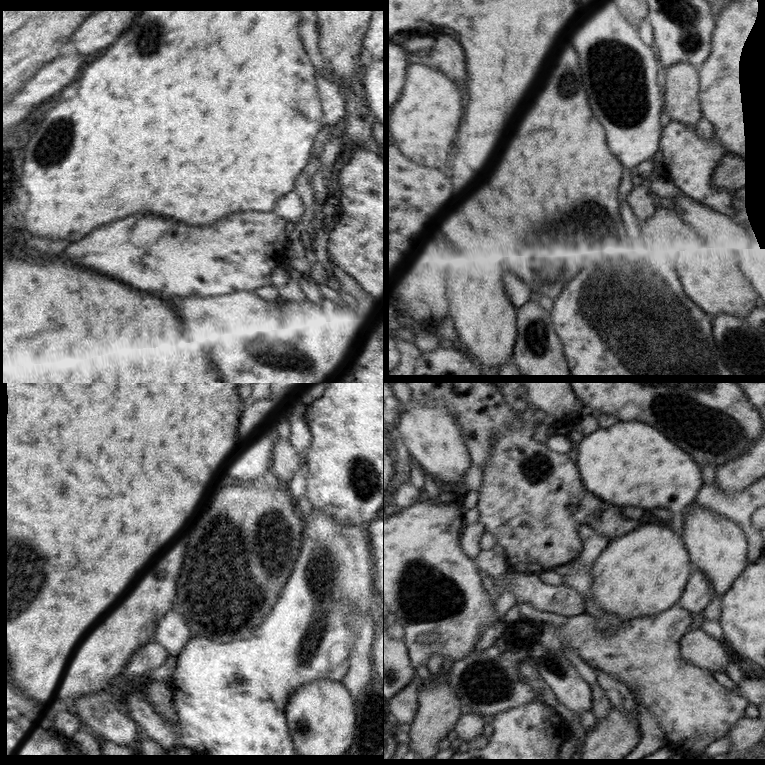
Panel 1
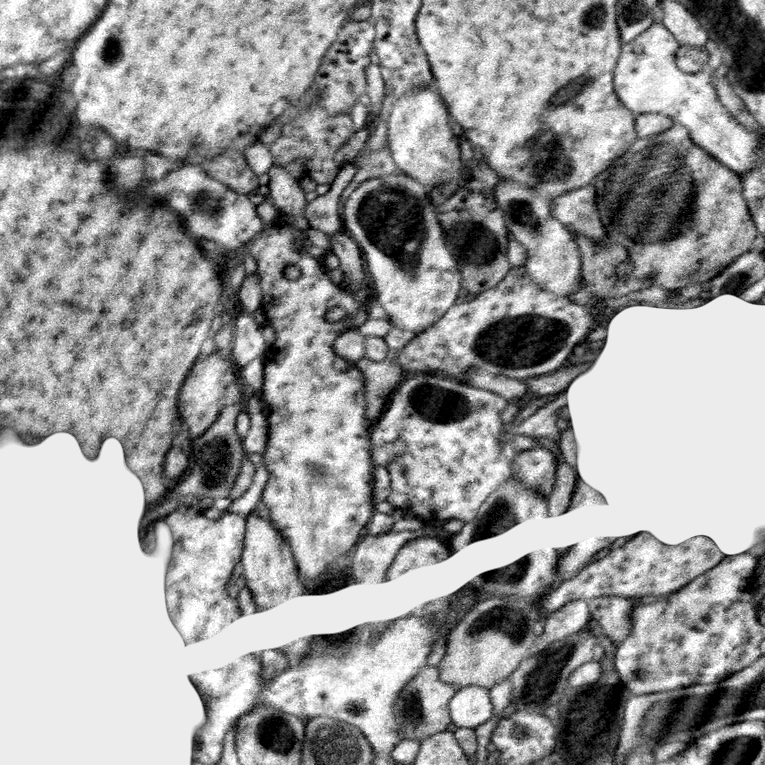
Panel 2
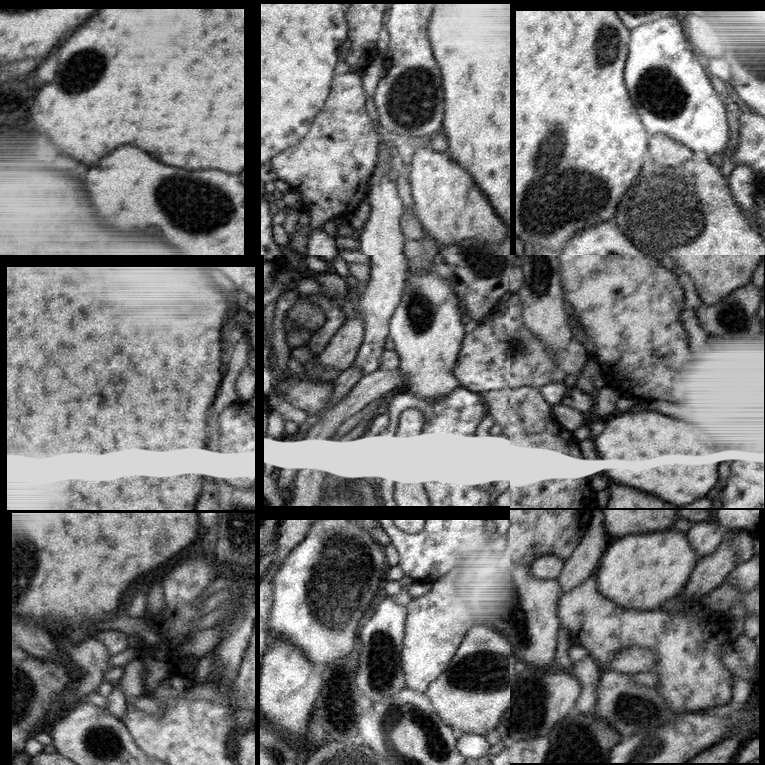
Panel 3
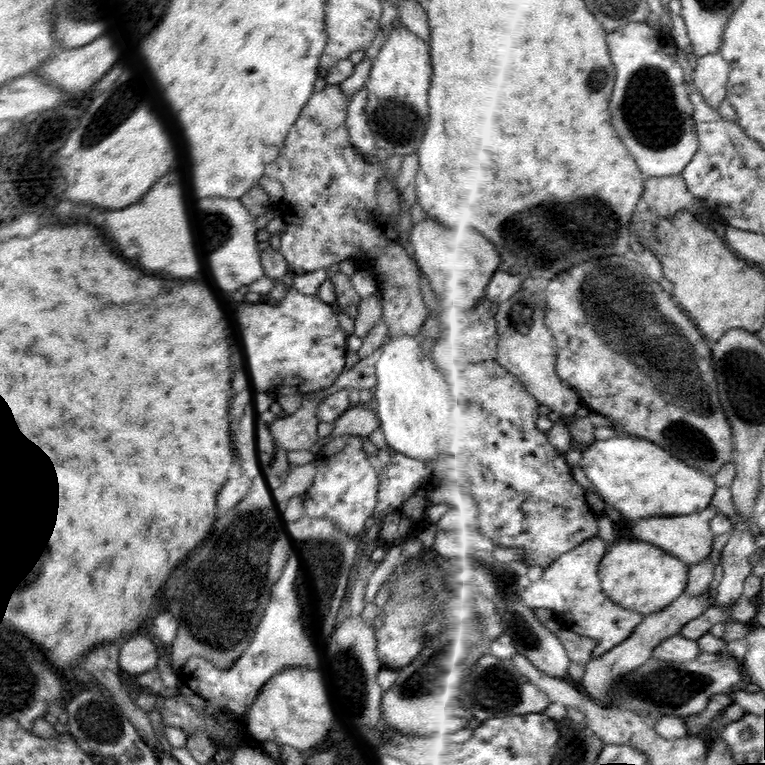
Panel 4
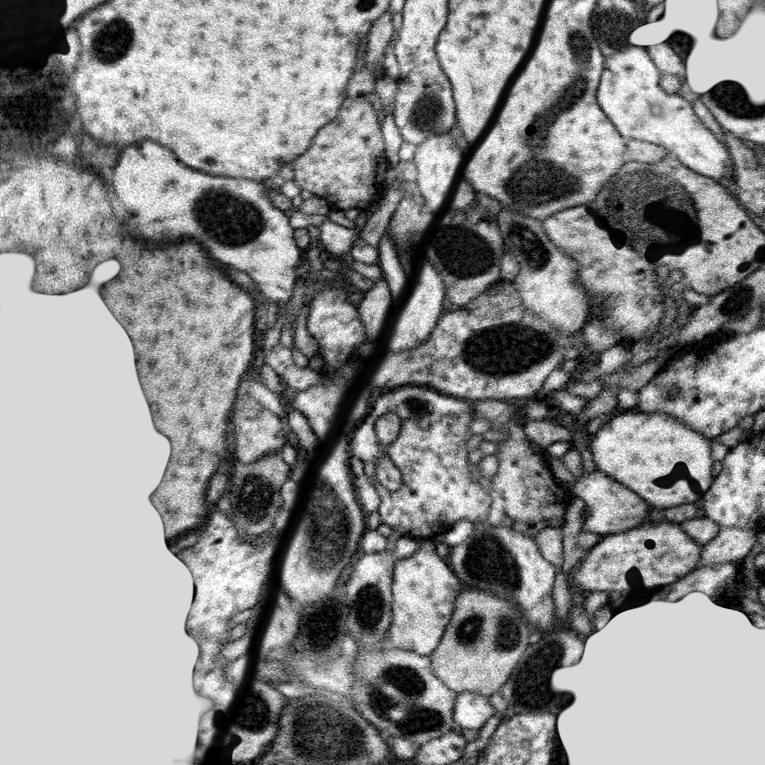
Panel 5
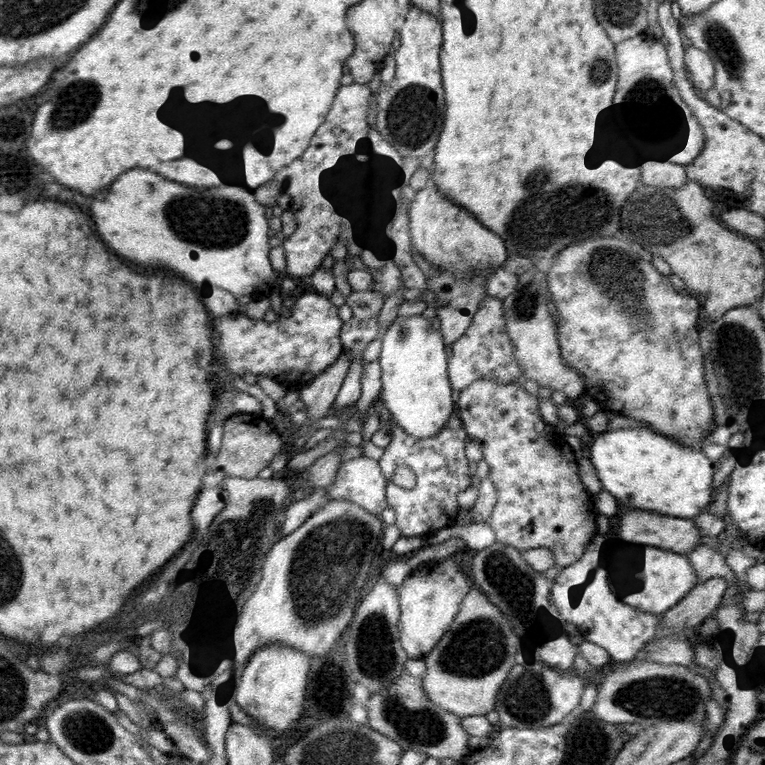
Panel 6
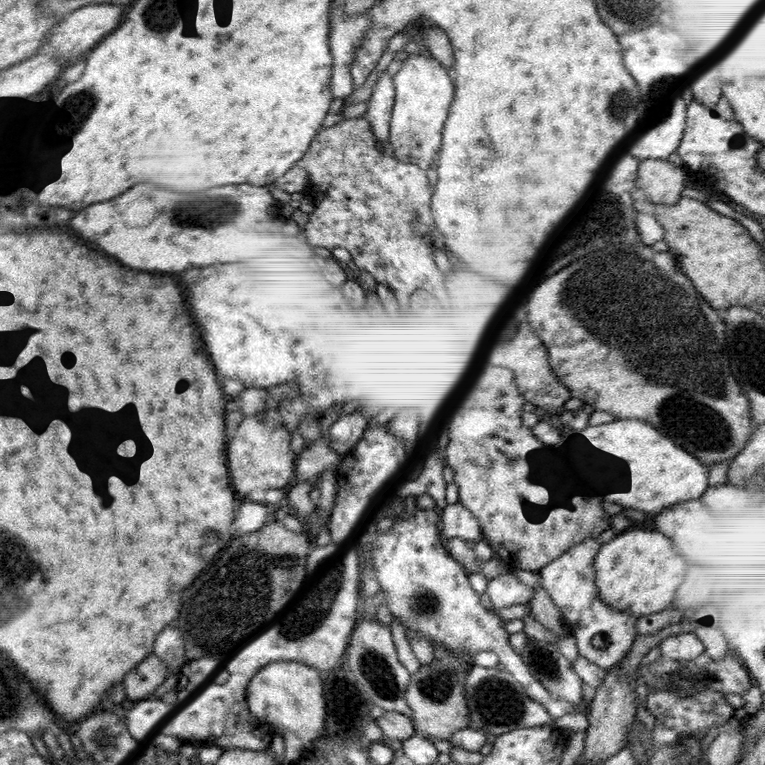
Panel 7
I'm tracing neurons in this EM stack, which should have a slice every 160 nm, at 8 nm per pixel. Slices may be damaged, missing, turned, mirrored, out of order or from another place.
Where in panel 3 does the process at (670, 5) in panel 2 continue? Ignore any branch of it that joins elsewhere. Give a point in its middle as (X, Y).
(701, 34)

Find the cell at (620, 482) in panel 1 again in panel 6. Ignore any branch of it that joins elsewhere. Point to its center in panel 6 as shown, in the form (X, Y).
(641, 471)

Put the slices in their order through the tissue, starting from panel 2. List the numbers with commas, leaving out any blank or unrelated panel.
2, 5, 3, 6, 4, 7, 1

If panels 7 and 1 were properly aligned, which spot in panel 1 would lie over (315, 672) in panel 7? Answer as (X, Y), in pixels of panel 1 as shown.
(338, 678)

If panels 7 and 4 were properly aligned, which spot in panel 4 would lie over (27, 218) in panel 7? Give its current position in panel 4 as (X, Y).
(45, 230)

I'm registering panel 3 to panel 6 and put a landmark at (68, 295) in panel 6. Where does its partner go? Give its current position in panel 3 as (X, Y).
(78, 284)

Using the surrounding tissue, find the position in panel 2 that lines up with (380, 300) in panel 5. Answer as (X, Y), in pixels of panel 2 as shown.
(348, 278)

